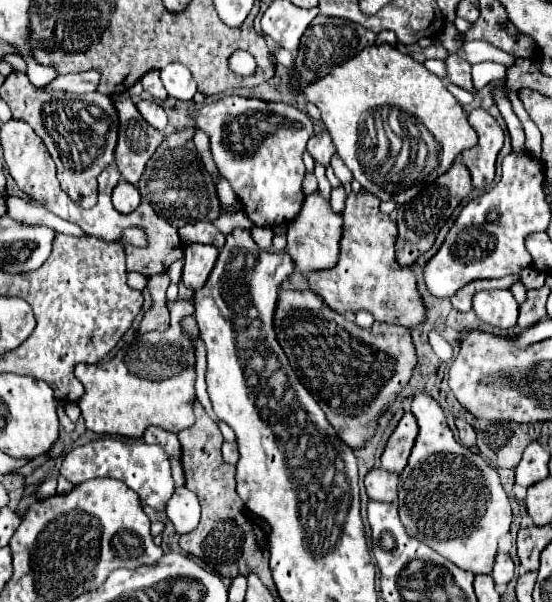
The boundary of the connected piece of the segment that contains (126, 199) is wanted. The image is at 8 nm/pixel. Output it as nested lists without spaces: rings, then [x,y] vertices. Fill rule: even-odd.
[[[123,179],[113,189],[113,205],[119,213],[131,213],[139,205],[139,201],[141,197],[139,197],[137,187],[131,183],[125,183]]]

